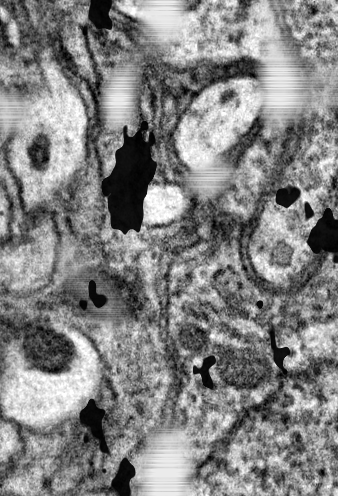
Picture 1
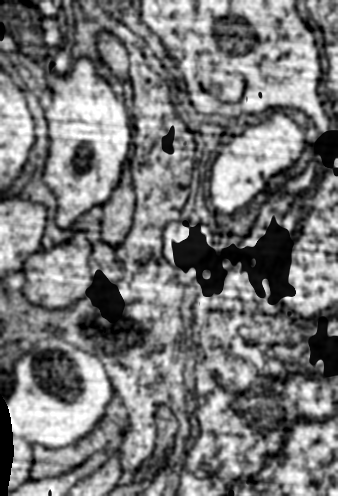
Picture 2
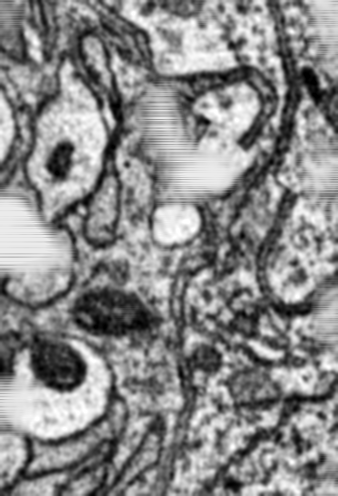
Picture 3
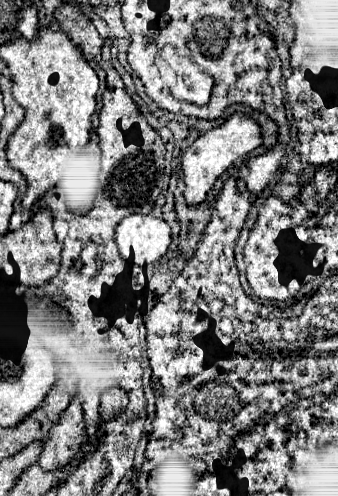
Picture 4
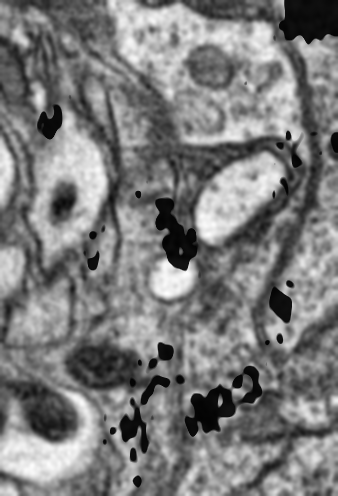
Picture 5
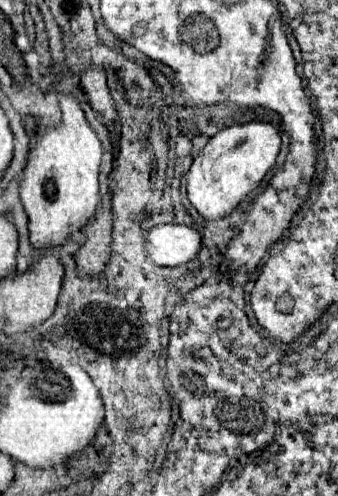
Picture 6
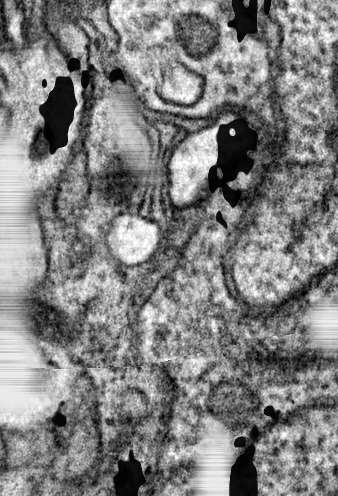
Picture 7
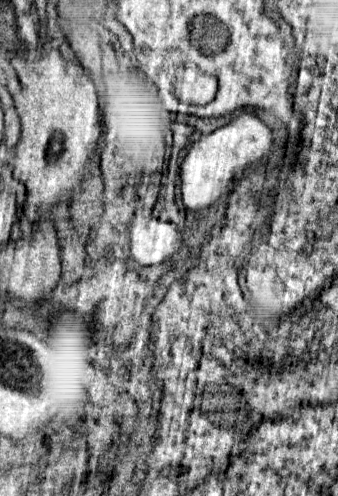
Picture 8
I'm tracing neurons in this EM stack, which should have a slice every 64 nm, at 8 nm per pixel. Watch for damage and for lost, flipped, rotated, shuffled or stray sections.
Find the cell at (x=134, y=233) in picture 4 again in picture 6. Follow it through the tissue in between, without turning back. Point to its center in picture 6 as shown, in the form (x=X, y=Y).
(x=168, y=246)

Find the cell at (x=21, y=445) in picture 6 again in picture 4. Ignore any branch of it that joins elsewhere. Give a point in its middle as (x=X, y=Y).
(x=10, y=371)

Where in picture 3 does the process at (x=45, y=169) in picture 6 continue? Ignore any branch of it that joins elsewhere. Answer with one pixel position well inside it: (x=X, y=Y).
(x=71, y=141)

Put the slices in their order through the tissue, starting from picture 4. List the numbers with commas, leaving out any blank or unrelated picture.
4, 7, 8, 2, 5, 3, 1, 6

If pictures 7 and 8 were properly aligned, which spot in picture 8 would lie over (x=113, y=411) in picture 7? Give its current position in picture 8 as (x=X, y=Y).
(x=100, y=411)

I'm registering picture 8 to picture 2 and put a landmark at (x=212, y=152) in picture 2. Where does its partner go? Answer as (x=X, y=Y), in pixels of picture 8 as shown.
(x=183, y=151)

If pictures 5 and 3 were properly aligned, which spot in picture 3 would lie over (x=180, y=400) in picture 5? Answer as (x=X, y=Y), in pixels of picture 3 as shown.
(x=182, y=345)

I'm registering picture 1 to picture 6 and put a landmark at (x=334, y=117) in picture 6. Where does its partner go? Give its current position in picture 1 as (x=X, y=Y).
(x=317, y=65)

